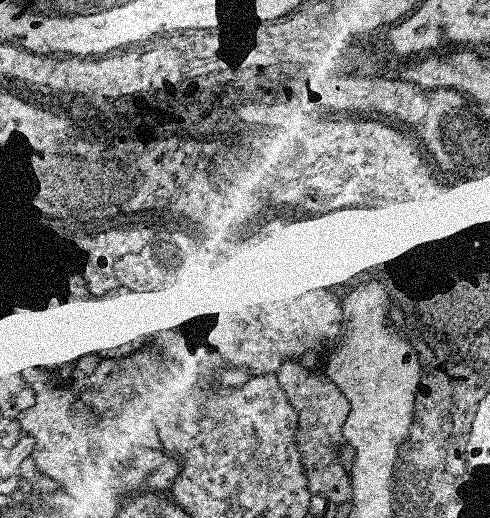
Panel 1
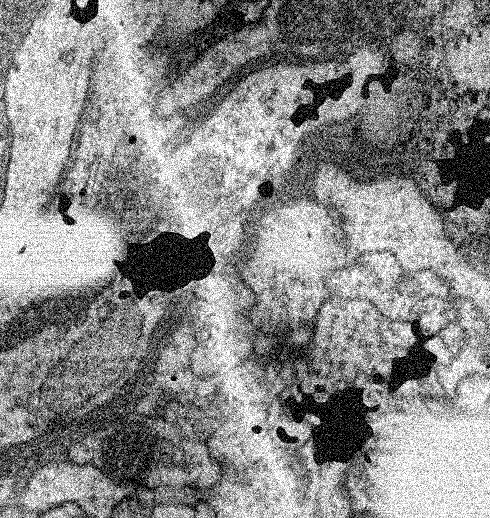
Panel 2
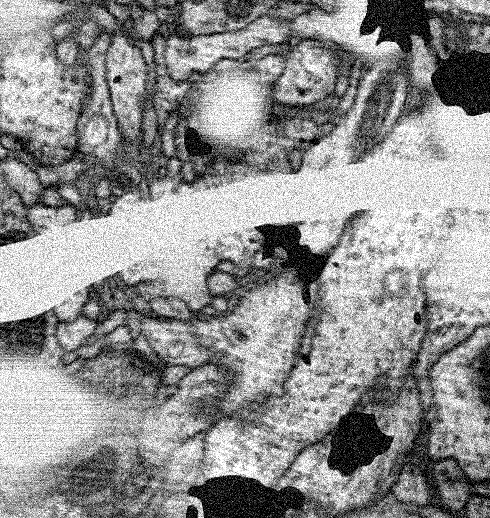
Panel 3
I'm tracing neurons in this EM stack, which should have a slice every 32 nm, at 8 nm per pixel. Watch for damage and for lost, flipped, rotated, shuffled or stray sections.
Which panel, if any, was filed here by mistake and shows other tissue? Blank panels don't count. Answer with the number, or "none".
3

